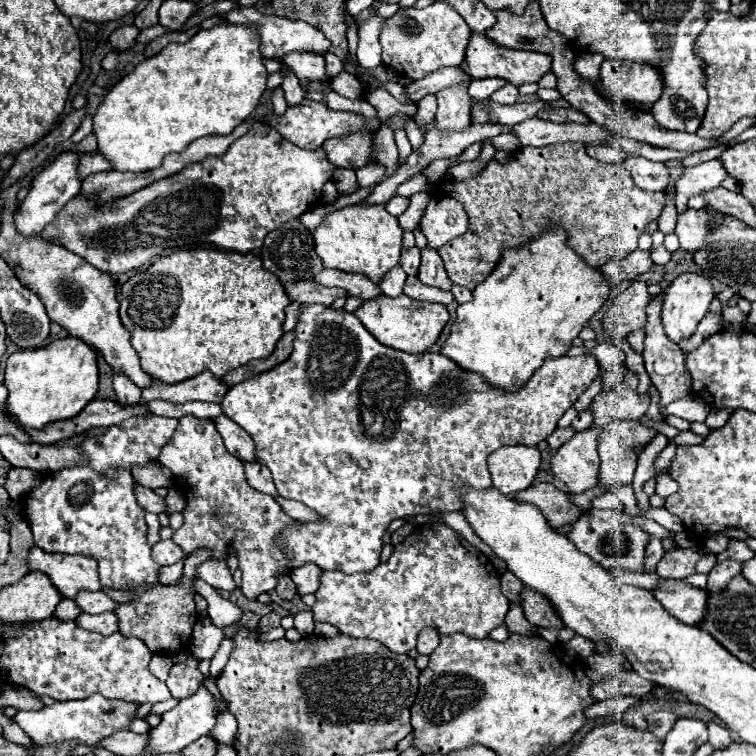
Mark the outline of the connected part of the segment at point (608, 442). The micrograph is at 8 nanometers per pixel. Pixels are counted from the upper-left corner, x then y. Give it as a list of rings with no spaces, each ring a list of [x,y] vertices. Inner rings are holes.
[[[639,420],[637,421],[612,421],[606,427],[602,427],[600,434],[598,451],[600,451],[600,481],[598,487],[608,489],[608,491],[618,491],[620,487],[632,483],[634,471],[636,471],[636,453],[642,449],[652,435],[656,435],[654,429],[642,427]]]

